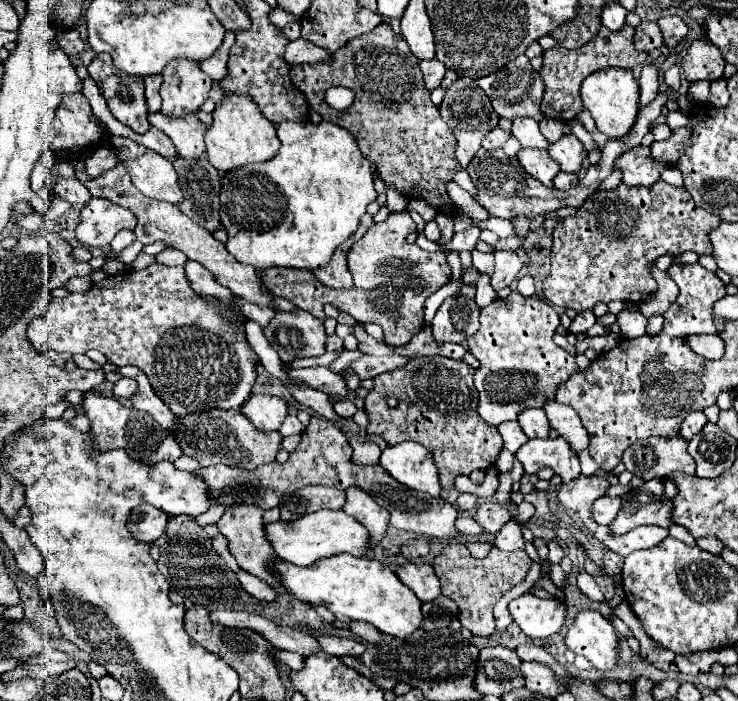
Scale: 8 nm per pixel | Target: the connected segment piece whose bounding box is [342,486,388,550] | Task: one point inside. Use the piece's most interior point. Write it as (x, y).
(359, 505)

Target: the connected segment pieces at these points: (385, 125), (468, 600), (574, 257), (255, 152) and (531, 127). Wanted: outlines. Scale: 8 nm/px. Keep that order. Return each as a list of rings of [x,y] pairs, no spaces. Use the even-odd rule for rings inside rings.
[[[386,22],[378,24],[374,32],[350,40],[328,60],[292,66],[290,80],[302,90],[314,112],[340,128],[344,126],[354,136],[362,154],[376,166],[386,186],[398,188],[404,196],[428,198],[444,214],[452,212],[446,182],[460,170],[454,156],[454,134],[440,118],[438,108],[430,100],[430,92],[422,84],[422,70],[416,56]],[[330,86],[350,88],[356,94],[354,104],[344,112],[330,108],[324,102],[324,92]]]
[[[452,540],[432,560],[432,566],[442,582],[442,594],[458,604],[458,620],[462,622],[462,626],[468,628],[474,636],[488,638],[494,634],[494,604],[504,596],[504,592],[508,592],[512,586],[520,584],[526,578],[532,562],[534,560],[524,550],[502,552],[498,548],[492,548],[486,558],[476,560],[470,556],[462,542]]]
[[[662,180],[648,188],[628,188],[620,184],[608,192],[596,192],[590,196],[580,208],[576,216],[562,218],[554,228],[554,244],[552,244],[552,270],[544,280],[544,298],[552,306],[572,308],[576,312],[592,310],[598,302],[642,302],[650,294],[656,292],[656,280],[650,274],[650,266],[664,254],[678,256],[686,250],[696,252],[698,256],[710,254],[710,238],[708,234],[718,228],[722,220],[700,206],[694,204],[692,196],[678,186],[670,186]]]
[[[224,96],[224,100],[212,112],[212,118],[214,120],[206,132],[206,154],[210,164],[220,172],[270,160],[280,148],[276,126],[260,114],[260,108],[254,104],[254,100],[250,100],[250,96]]]
[[[518,116],[512,122],[512,136],[518,138],[522,148],[542,148],[548,150],[548,142],[542,140],[542,132],[538,128],[536,120],[530,120],[528,116]]]

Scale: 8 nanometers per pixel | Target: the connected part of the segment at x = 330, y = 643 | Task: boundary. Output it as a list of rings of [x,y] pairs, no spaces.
[[[316,636],[320,648],[332,656],[360,656],[366,646],[360,644],[358,640],[348,640],[348,638],[338,638],[338,636]]]

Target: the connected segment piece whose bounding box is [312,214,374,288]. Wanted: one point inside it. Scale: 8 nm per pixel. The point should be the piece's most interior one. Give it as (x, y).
(335, 274)

